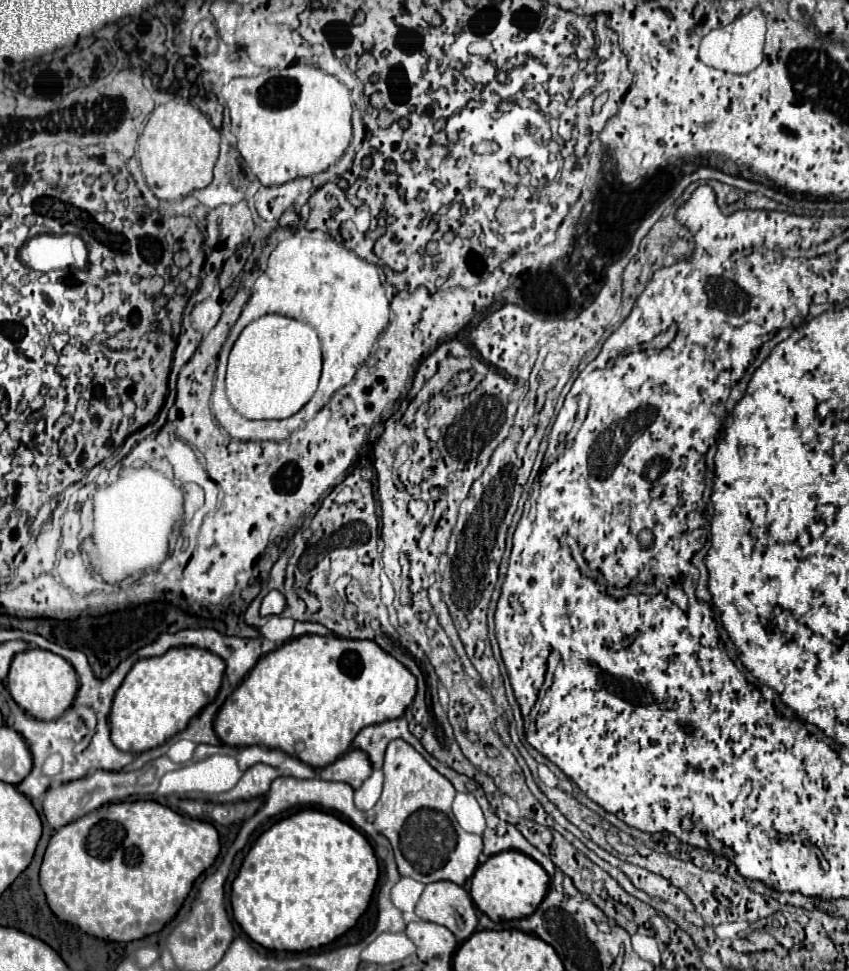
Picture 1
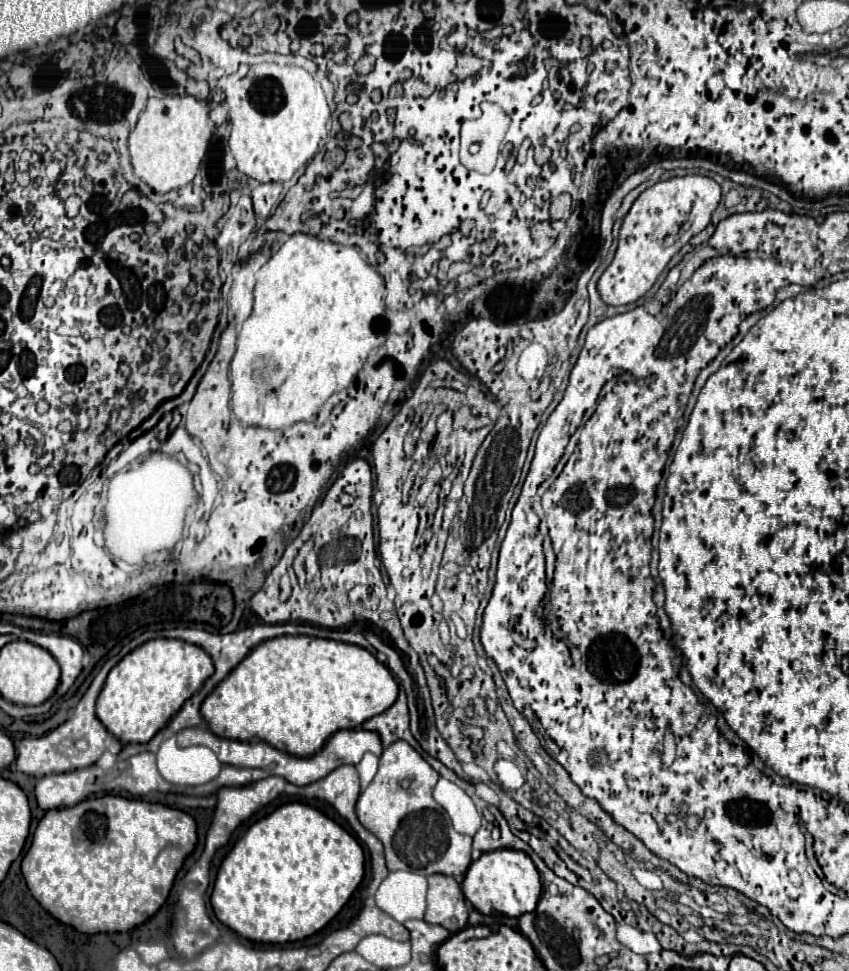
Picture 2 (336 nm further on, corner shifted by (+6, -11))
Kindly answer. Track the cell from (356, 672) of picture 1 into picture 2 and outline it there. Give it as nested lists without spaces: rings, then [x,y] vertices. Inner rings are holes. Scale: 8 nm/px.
[[[281,636],[261,642],[247,658],[221,682],[201,704],[201,714],[211,732],[219,738],[249,742],[255,738],[275,746],[291,756],[309,758],[323,748],[329,736],[339,730],[355,730],[365,720],[383,714],[397,700],[397,684],[389,668],[385,668],[373,654],[361,646],[309,638],[309,636]]]

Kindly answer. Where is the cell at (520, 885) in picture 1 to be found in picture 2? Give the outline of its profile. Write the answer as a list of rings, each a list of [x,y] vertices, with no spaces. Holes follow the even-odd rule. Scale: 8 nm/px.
[[[495,850],[483,852],[479,860],[475,860],[463,878],[463,894],[481,914],[505,914],[519,918],[525,912],[533,912],[537,908],[539,896],[543,892],[539,872],[531,858],[519,850]]]

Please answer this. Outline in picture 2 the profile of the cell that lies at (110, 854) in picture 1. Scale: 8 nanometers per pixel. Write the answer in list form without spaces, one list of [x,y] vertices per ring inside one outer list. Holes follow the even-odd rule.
[[[101,796],[101,798],[87,798],[83,802],[79,802],[73,808],[61,808],[61,810],[49,810],[45,812],[43,820],[39,822],[35,834],[33,834],[33,842],[29,852],[25,854],[23,862],[21,862],[21,872],[25,876],[25,882],[29,886],[29,892],[33,894],[33,898],[59,922],[75,928],[81,934],[97,934],[97,932],[127,932],[143,922],[147,922],[151,916],[155,916],[155,912],[163,906],[165,898],[169,896],[169,890],[175,882],[177,872],[183,868],[187,856],[195,850],[197,846],[197,824],[195,820],[175,808],[167,808],[163,804],[151,804],[151,802],[143,802],[143,800],[127,800],[121,796]]]

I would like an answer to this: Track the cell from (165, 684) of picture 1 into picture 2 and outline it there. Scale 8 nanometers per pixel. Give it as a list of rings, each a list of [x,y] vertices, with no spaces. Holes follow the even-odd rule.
[[[149,640],[109,672],[97,698],[97,718],[121,744],[147,744],[213,674],[205,650],[181,640]]]

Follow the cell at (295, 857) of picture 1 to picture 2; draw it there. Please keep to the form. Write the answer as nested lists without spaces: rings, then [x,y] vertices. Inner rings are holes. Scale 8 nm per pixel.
[[[283,804],[269,816],[257,820],[225,856],[213,886],[211,906],[219,922],[247,940],[263,944],[297,942],[323,930],[337,916],[361,884],[365,874],[363,866],[363,848],[339,824],[307,804]]]

